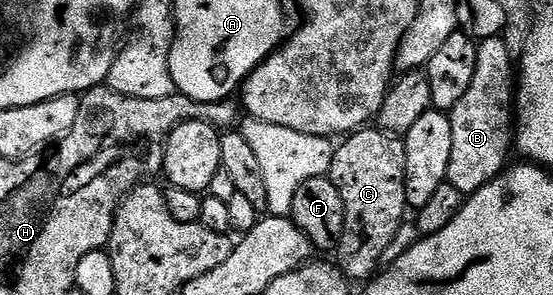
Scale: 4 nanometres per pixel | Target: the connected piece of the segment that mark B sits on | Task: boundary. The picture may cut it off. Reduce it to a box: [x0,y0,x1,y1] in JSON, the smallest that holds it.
[447,37,517,197]

